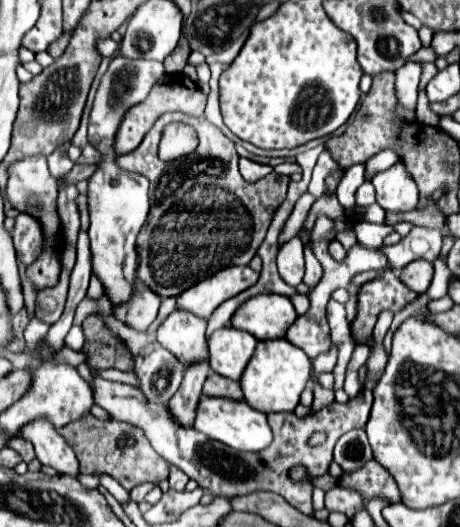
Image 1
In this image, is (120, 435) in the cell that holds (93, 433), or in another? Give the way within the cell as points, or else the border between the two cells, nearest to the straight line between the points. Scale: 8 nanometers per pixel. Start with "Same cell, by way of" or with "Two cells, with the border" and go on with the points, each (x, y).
Same cell, by way of (106, 432)

